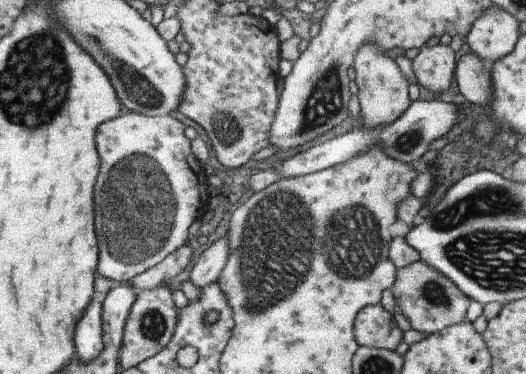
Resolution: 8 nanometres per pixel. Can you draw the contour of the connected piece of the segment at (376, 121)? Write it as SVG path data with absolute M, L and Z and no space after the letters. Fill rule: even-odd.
M364 43L359 46L351 64L355 70L354 81L358 89L357 99L361 115L358 128L371 129L392 124L411 103L406 90L409 82L404 79L397 64L390 57L383 56L383 52L373 43Z

